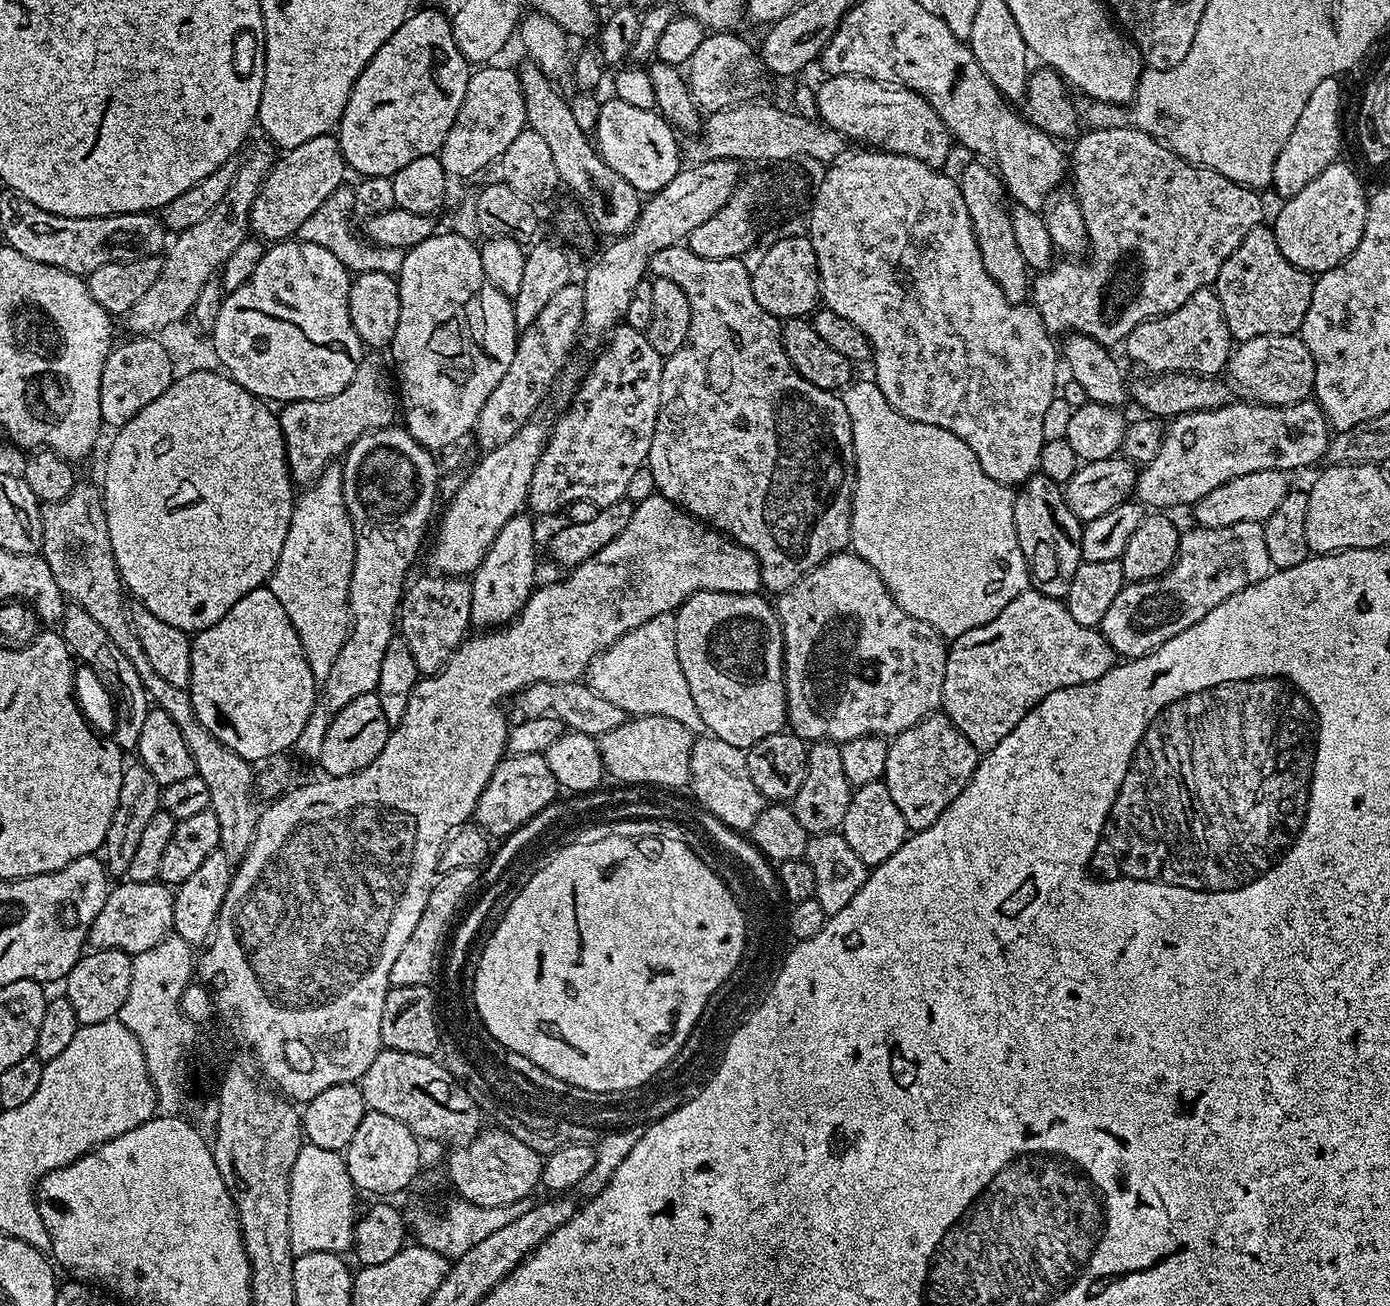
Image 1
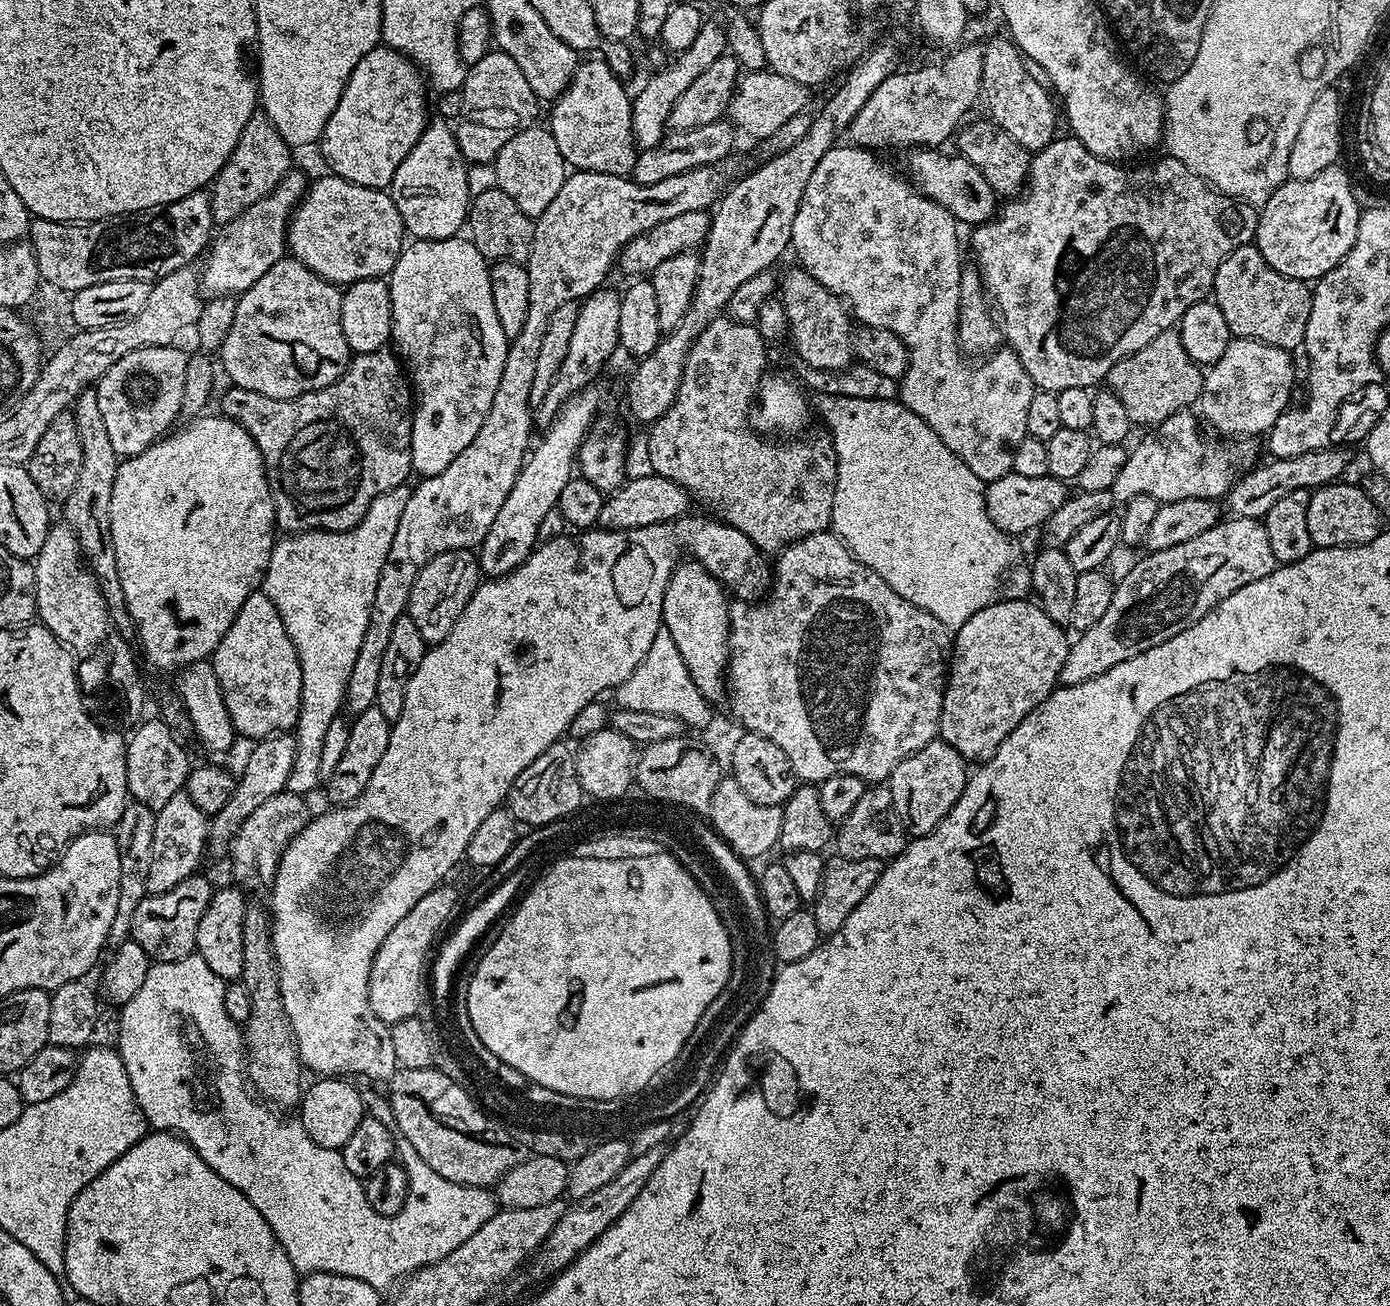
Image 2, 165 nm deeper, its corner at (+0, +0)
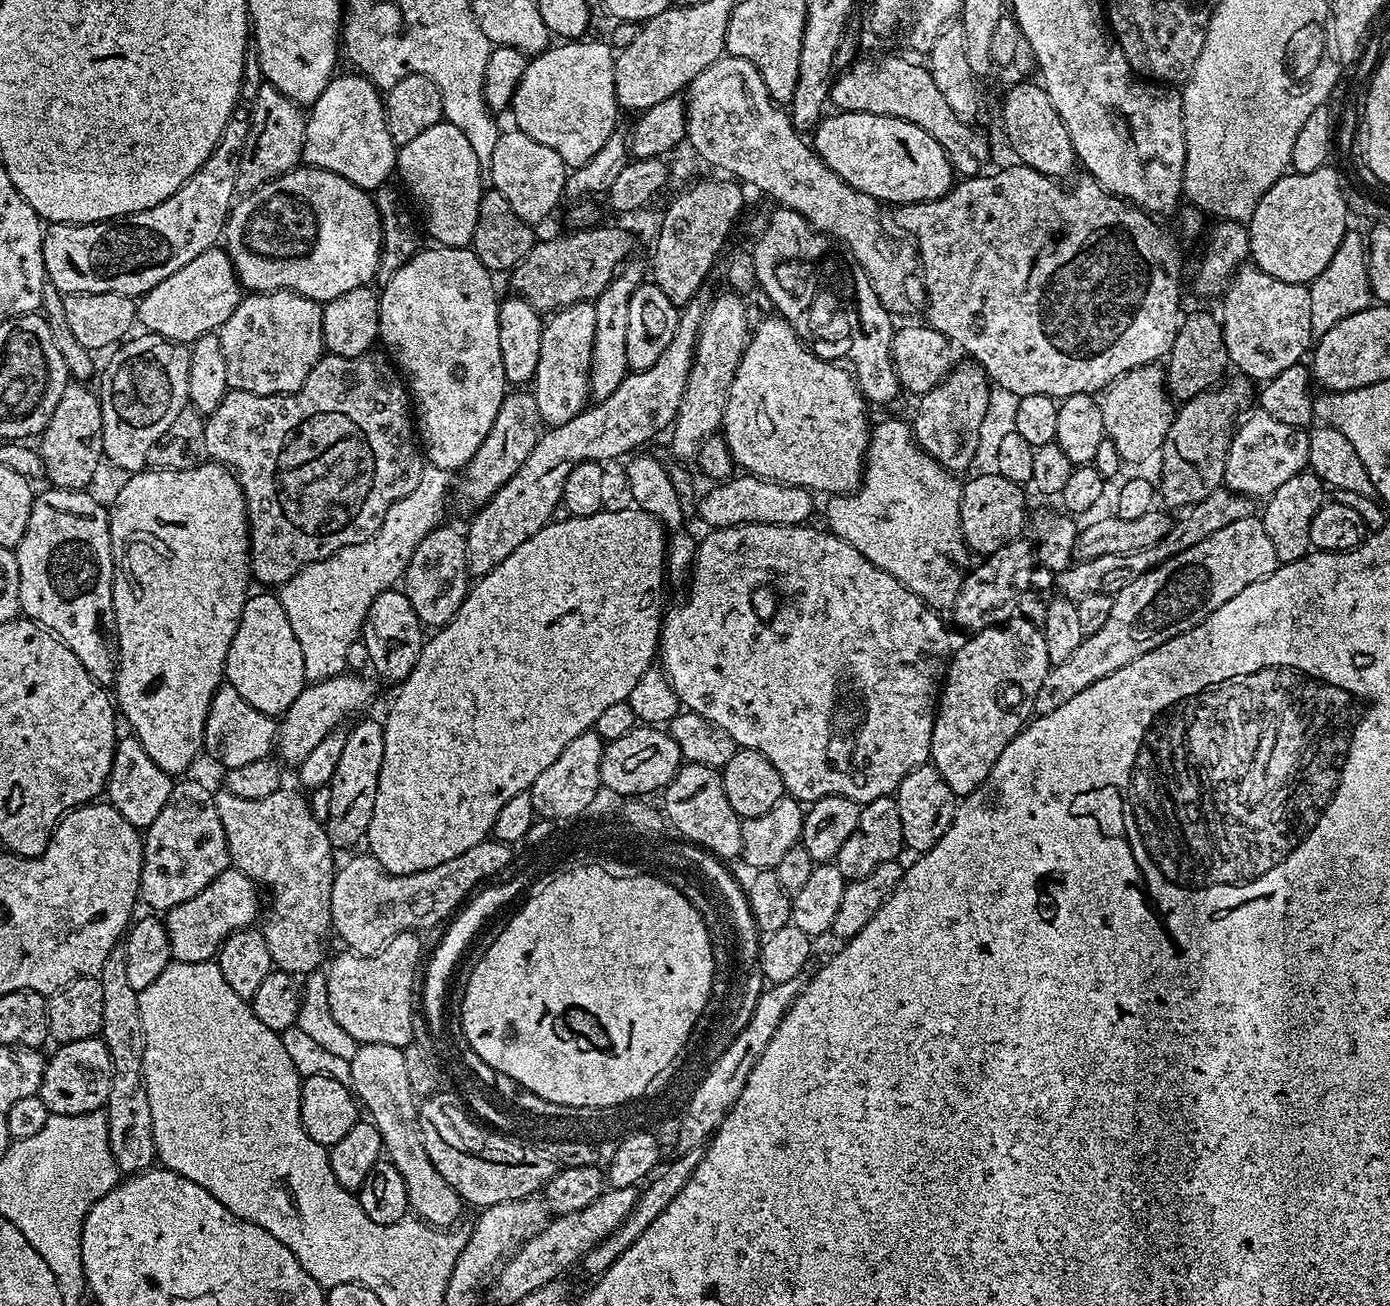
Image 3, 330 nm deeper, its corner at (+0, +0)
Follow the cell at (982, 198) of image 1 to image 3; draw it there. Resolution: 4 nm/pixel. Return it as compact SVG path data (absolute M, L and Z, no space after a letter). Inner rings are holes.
M957 363L944 381L919 397L915 401L916 417L910 420L913 437L921 450L953 474L961 474L971 466L980 448L980 427L988 416L989 378L981 364L967 363Z

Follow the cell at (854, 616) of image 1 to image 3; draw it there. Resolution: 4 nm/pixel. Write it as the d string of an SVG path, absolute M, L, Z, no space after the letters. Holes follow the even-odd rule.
M735 524L733 528L718 528L709 531L705 540L701 539L696 545L696 561L692 563L690 579L687 581L686 589L688 593L684 596L681 604L676 604L672 609L667 609L666 615L663 617L660 625L660 646L658 649L658 660L662 665L668 681L672 684L672 689L676 692L677 698L681 705L687 711L694 714L702 714L702 718L710 718L710 722L714 722L714 726L722 726L722 730L726 730L726 734L730 734L730 738L734 738L737 746L749 748L750 750L758 750L761 752L774 766L774 770L778 770L778 774L784 783L784 790L787 795L801 802L811 802L813 800L821 800L823 796L845 796L856 801L857 804L863 806L869 804L874 798L882 798L883 796L892 796L896 788L902 782L902 778L906 778L906 774L910 774L919 768L920 765L929 763L932 754L932 727L936 721L936 705L938 697L942 691L944 677L948 675L948 666L954 655L954 643L948 637L949 625L939 620L937 613L929 608L920 597L913 594L909 588L902 586L902 582L898 582L898 578L894 578L890 574L886 574L886 570L882 570L878 566L874 566L874 562L870 562L862 554L858 554L858 550L854 550L854 546L850 546L842 538L838 538L831 530L825 530L823 527L812 528L813 526L774 526L773 524ZM769 587L773 589L778 597L778 603L771 609L769 620L763 620L761 613L752 606L752 595L756 588Z

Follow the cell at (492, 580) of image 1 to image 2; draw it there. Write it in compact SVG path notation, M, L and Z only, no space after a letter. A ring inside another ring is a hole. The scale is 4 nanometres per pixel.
M599 387L583 388L578 394L560 407L560 413L555 420L547 425L544 437L531 449L525 459L510 494L506 494L506 502L502 502L494 523L490 525L490 534L486 534L478 549L480 570L485 577L509 576L518 566L522 566L533 548L537 547L536 535L548 515L553 515L558 498L566 487L566 482L574 479L574 465L577 463L577 453L580 446L589 435L588 427L600 408Z

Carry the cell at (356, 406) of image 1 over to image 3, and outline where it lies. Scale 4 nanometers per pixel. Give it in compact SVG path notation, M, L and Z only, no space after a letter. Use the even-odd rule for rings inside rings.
M369 350L360 356L346 358L325 354L320 361L306 374L306 382L293 392L282 392L279 396L263 396L250 394L246 390L233 388L218 402L212 412L207 413L204 425L206 426L206 450L208 460L227 464L236 473L244 491L244 501L248 507L248 526L250 529L250 551L252 553L251 579L260 583L260 586L279 586L285 584L298 570L302 570L310 562L318 562L339 548L354 546L358 542L366 542L382 526L382 518L386 518L386 510L394 502L406 498L414 486L422 478L422 470L426 467L425 457L418 447L418 436L414 431L414 416L410 411L410 393L402 379L401 373L394 367L391 359L383 351Z

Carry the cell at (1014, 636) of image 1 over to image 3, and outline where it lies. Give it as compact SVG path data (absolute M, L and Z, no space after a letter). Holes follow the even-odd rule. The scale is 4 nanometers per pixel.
M1017 614L1010 620L1003 620L980 632L971 633L964 645L955 649L948 666L948 675L944 677L942 691L936 705L936 721L932 727L932 754L930 763L942 774L946 786L957 798L963 798L983 780L987 780L998 754L1006 750L1008 743L1020 733L1033 715L1032 707L1038 698L1038 689L1042 678L1046 678L1048 655L1046 638L1043 631L1036 628L1023 616Z

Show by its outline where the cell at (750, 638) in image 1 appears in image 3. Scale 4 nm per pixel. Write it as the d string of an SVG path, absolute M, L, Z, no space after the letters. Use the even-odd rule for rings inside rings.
M636 454L627 461L628 492L632 495L631 503L650 514L659 524L663 524L671 535L666 540L666 576L669 581L683 585L689 579L692 563L696 561L697 537L688 532L676 532L684 524L684 508L680 505L680 492L672 481L672 476L652 456ZM633 459L633 460L632 460ZM632 460L632 461L631 461ZM672 532L676 532L672 536Z

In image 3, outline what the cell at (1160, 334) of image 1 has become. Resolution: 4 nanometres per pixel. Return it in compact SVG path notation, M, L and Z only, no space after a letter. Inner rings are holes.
M1159 363L1142 364L1120 376L1099 397L1104 435L1113 440L1121 461L1143 465L1157 455L1172 425L1174 400L1166 383L1166 372Z

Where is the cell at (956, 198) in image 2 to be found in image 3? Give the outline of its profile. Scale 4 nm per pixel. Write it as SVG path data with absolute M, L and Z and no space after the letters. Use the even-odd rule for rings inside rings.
M837 111L834 115L825 115L816 125L810 144L854 190L891 206L937 200L951 190L954 171L946 151L921 126L872 113Z

